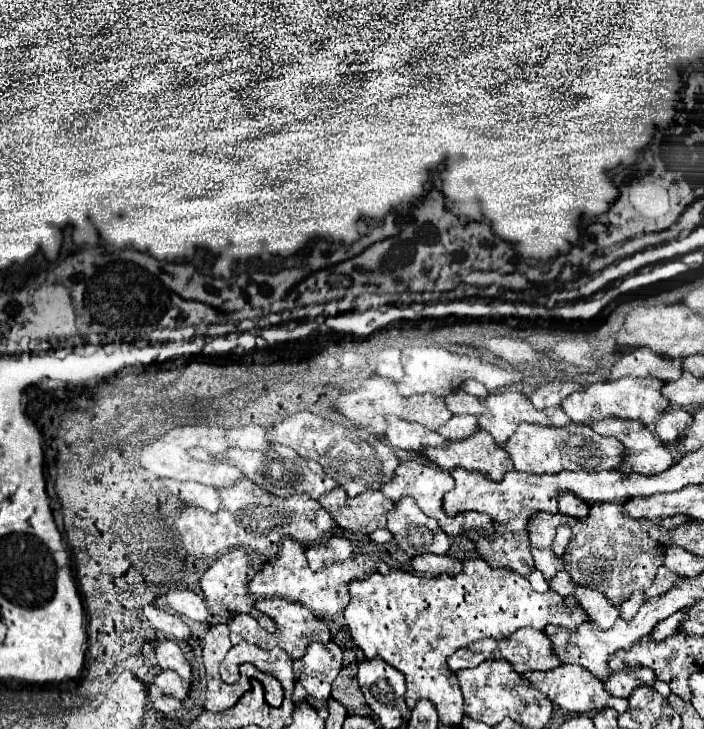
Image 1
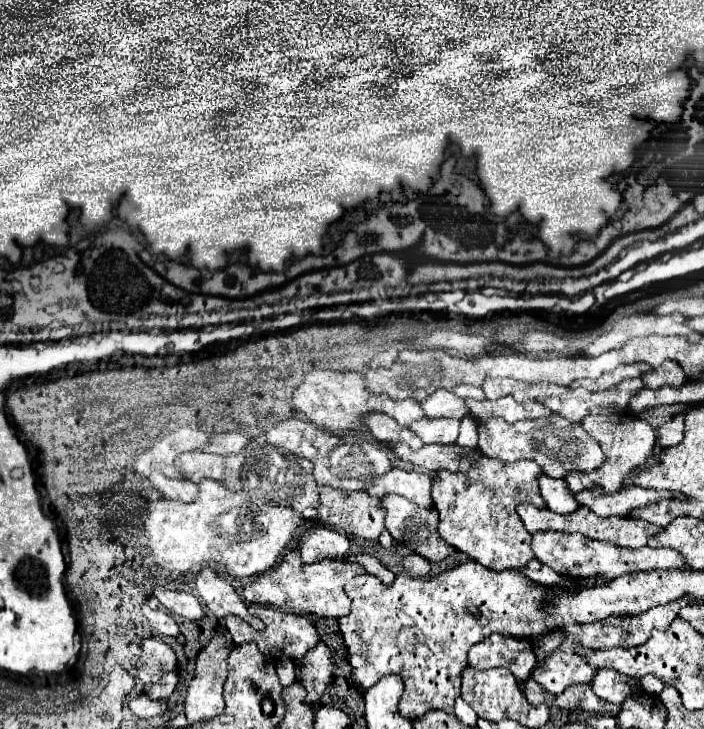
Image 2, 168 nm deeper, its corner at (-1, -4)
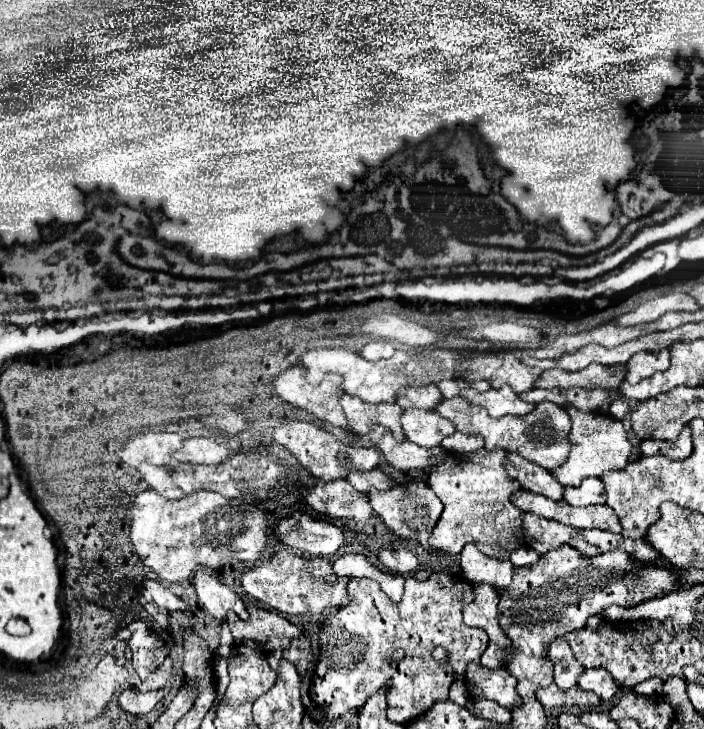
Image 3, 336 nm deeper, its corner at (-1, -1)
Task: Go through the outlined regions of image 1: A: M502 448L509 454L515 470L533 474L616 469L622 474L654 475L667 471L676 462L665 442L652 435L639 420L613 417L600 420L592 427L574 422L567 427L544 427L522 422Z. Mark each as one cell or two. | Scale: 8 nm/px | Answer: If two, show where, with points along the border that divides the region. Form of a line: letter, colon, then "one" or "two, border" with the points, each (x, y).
A: two, border (591, 428), (603, 435), (614, 437), (623, 446), (626, 457), (615, 468)

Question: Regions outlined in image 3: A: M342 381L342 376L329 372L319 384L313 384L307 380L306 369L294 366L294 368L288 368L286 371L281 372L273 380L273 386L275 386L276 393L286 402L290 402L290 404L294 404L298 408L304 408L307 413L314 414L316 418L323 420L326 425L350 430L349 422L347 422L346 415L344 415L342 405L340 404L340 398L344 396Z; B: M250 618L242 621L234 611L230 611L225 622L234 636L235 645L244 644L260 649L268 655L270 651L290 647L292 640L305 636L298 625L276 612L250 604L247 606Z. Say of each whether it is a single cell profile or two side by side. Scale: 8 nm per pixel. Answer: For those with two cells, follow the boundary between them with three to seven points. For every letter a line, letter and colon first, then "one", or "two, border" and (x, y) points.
A: one
B: one

